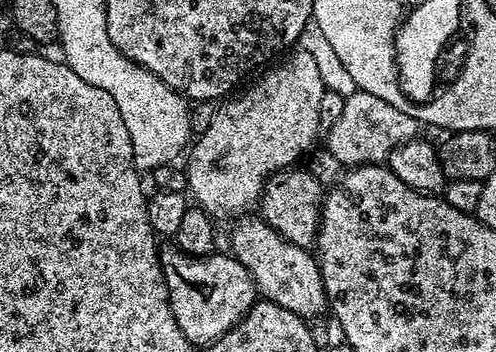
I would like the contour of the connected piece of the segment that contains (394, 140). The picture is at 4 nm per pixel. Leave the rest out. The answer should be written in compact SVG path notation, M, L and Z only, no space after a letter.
M358 91L344 98L340 104L341 110L338 111L337 118L334 119L333 126L329 129L327 148L331 151L331 155L335 155L335 159L341 161L342 166L356 167L384 162L391 151L395 151L401 145L404 145L406 141L412 141L418 136L419 122L411 115L399 111L399 107L391 107L391 103L379 99L379 95Z

